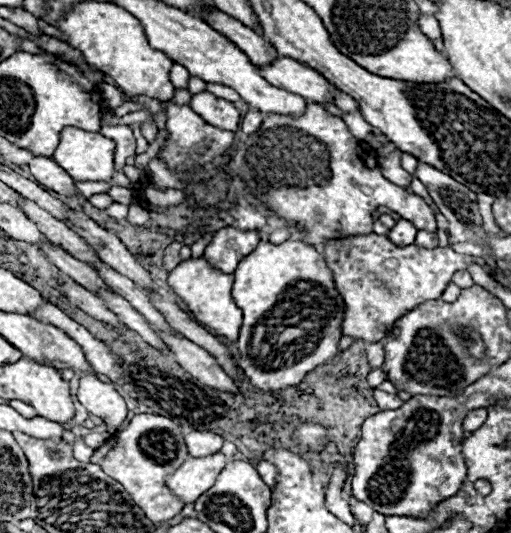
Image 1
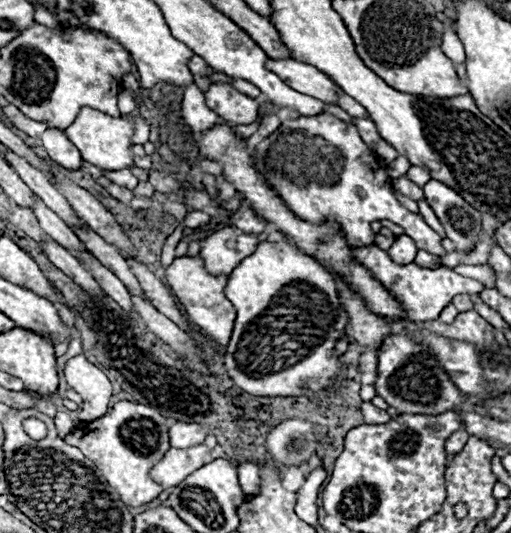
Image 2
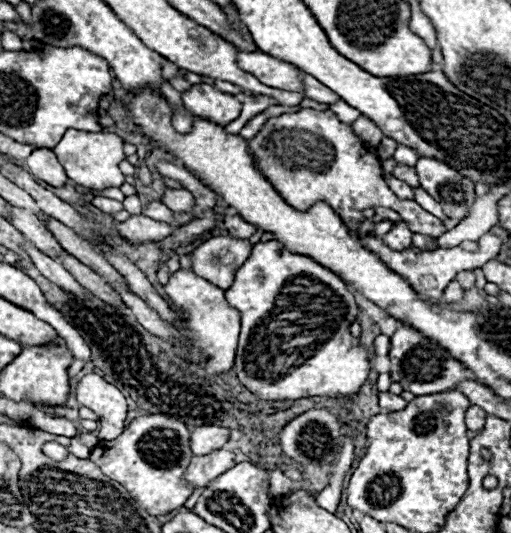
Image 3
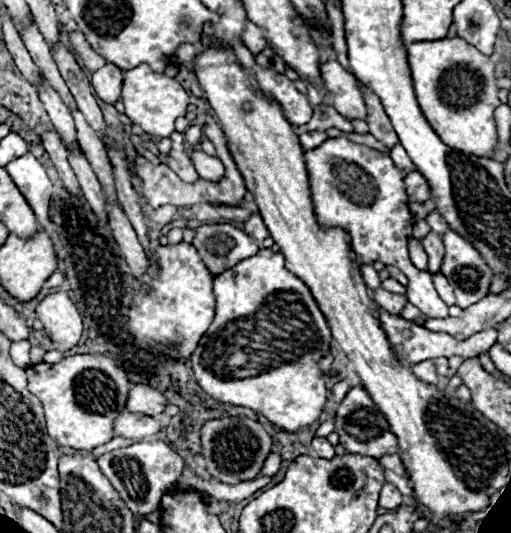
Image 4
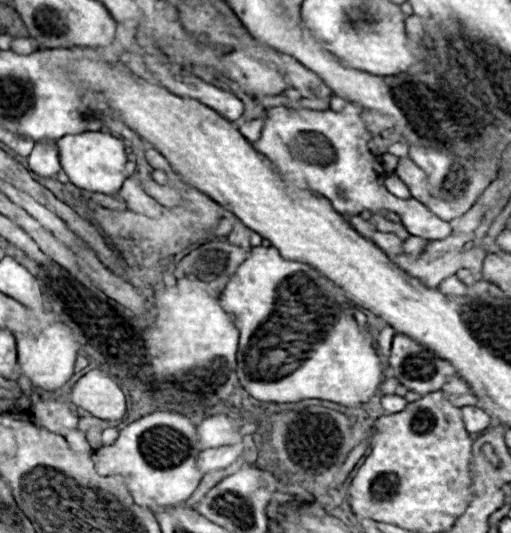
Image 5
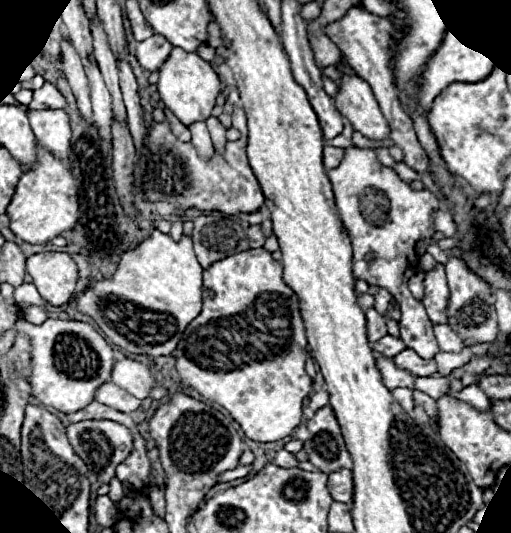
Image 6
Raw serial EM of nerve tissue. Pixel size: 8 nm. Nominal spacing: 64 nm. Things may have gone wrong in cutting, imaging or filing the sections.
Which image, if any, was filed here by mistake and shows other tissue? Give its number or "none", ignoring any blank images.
none

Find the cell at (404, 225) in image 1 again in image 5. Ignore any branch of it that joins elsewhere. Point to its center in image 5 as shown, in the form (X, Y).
(392, 245)

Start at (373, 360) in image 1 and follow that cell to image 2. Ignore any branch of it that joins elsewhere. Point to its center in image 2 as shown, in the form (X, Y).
(368, 360)

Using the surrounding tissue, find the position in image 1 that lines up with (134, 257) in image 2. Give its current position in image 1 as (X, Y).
(134, 271)

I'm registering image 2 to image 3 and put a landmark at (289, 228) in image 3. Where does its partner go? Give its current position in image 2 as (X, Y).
(293, 232)

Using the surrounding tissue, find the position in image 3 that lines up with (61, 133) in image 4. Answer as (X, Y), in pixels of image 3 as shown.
(23, 228)

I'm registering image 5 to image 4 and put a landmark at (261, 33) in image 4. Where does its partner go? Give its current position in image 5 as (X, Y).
(162, 52)

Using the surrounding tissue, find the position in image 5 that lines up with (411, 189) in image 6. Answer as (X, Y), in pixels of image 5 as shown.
(334, 112)

